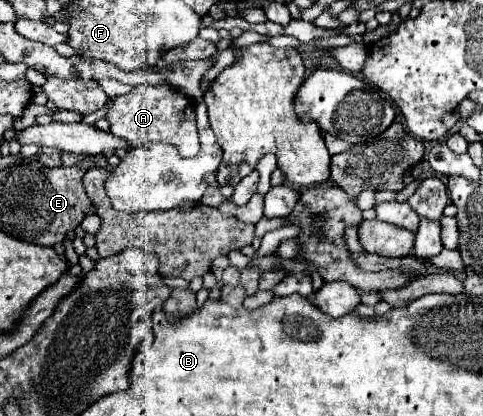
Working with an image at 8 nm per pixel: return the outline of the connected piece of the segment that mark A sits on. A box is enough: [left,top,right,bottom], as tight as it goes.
[105,84,199,158]

